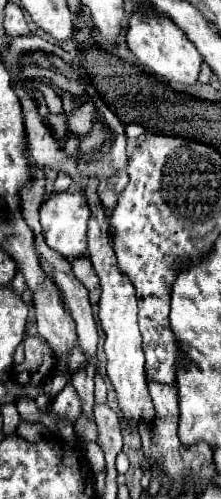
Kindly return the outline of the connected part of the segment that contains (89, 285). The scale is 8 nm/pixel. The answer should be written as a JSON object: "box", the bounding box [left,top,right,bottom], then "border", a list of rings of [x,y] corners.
{"box":[71,254,101,306],"border":[[[85,254],[85,258],[77,258],[77,262],[71,262],[71,268],[73,268],[73,274],[77,276],[77,280],[89,290],[89,300],[95,306],[99,302],[101,288],[97,282],[97,276],[93,274],[93,266],[91,266],[87,254]]]}

